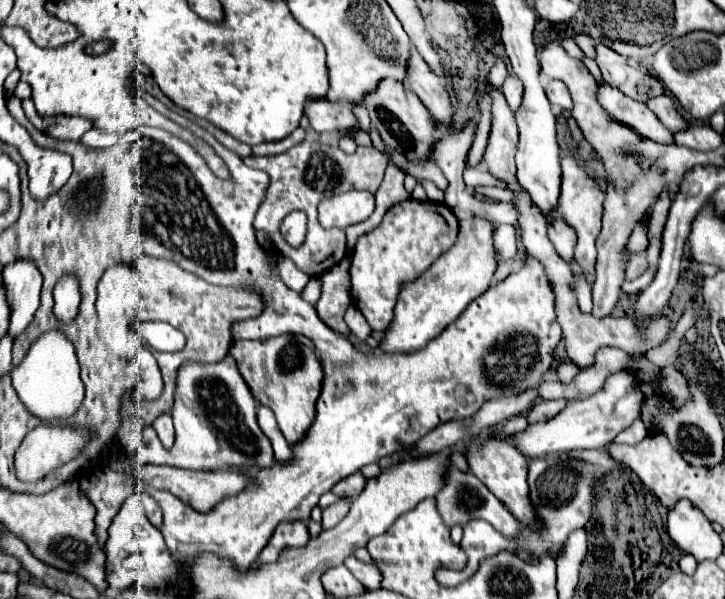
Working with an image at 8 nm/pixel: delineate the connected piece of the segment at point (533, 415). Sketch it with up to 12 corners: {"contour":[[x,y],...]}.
{"contour":[[567,399],[537,401],[527,421],[549,421],[567,407]]}

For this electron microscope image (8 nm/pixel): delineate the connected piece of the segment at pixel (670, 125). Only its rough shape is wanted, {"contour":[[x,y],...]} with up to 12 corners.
{"contour":[[669,95],[649,99],[645,105],[669,131],[685,131],[685,117]]}

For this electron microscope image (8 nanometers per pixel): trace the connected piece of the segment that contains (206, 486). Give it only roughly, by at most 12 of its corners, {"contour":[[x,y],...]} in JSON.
{"contour":[[141,467],[143,479],[197,511],[237,495],[249,477],[237,471],[193,473]]}

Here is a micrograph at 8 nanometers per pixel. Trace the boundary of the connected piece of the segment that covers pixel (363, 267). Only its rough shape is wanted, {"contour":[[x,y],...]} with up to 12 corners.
{"contour":[[407,199],[357,239],[351,297],[391,327],[399,285],[457,239],[443,203]]}

